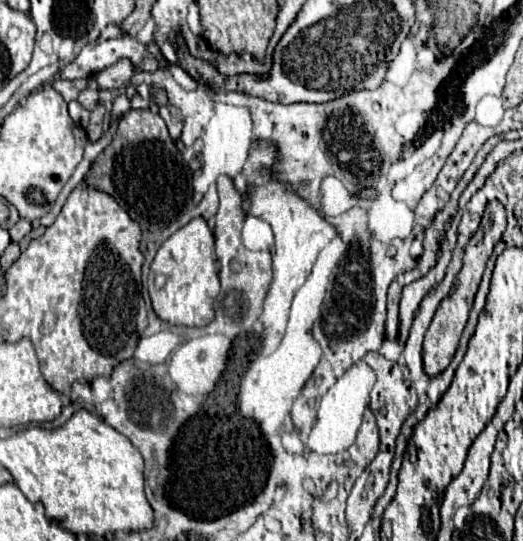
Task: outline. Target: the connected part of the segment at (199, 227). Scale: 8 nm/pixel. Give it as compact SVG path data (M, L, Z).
M204 218L190 220L184 228L174 232L158 250L150 280L156 274L166 274L168 282L162 290L150 290L150 300L156 316L172 326L196 326L202 328L214 320L214 298L220 292L220 280L216 270L216 252L214 252L214 234L206 226Z

